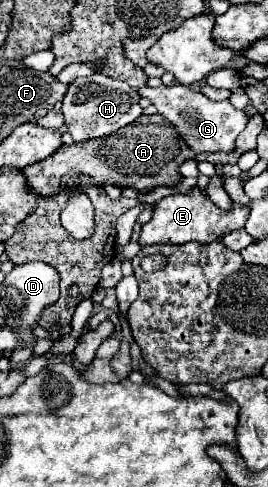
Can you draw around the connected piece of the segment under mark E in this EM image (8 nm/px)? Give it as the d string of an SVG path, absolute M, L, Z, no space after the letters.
M198 187L192 189L190 195L168 195L164 197L158 205L156 205L156 211L152 215L152 219L142 225L142 231L140 231L140 239L138 243L144 247L144 245L182 245L182 243L188 243L188 241L198 241L198 243L212 243L216 239L222 239L224 235L244 227L244 221L250 213L250 207L246 205L238 205L234 203L232 211L220 211L210 199L208 195L200 193Z

